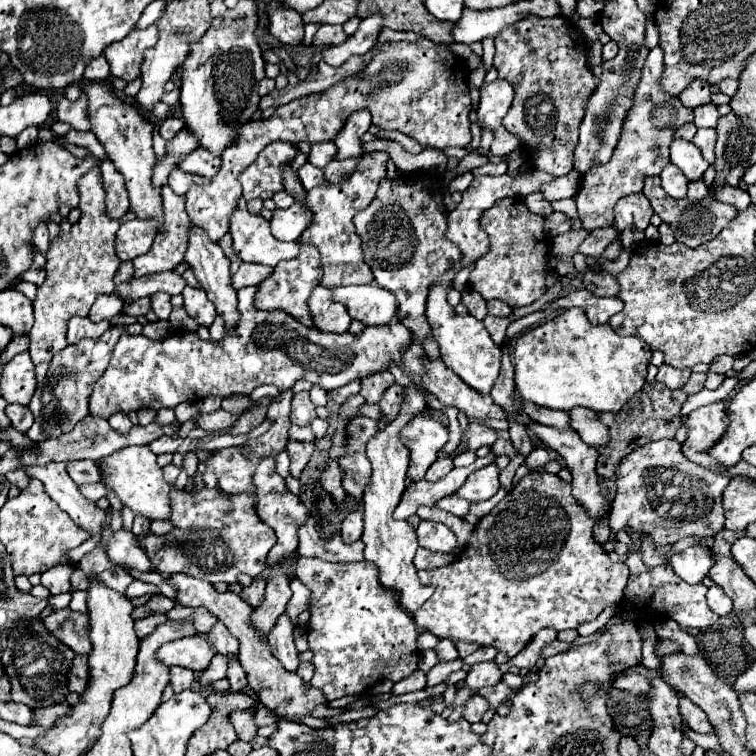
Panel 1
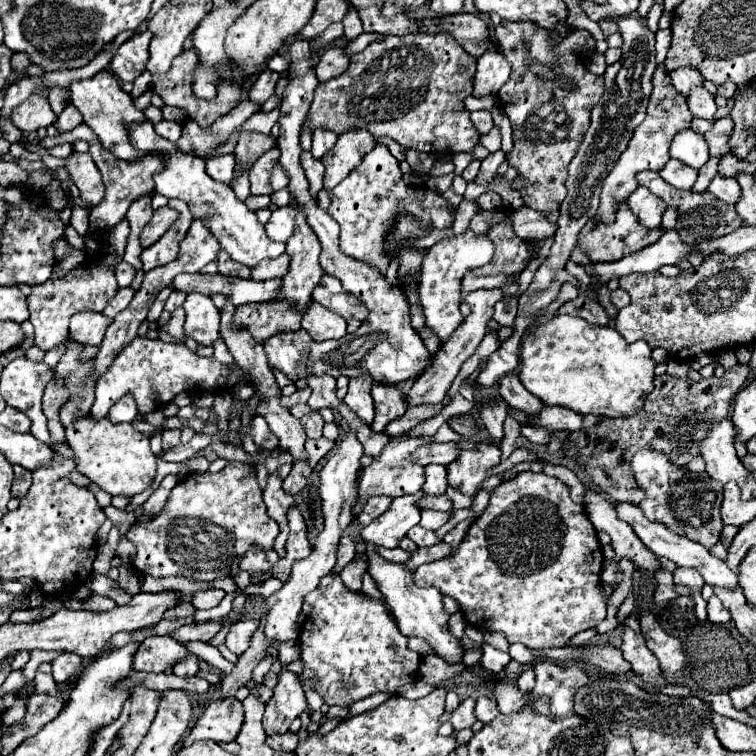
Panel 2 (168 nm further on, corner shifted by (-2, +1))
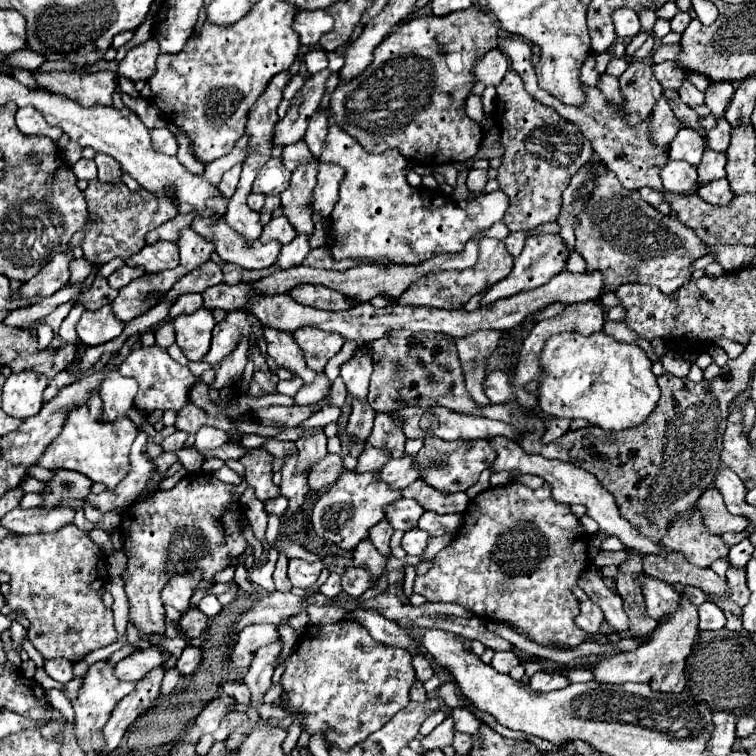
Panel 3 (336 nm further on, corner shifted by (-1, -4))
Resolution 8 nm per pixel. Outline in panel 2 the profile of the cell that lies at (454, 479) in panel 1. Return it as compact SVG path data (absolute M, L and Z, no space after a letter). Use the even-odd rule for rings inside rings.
M419 490L417 494L395 498L389 510L381 514L377 522L371 522L369 526L363 528L361 532L363 540L373 542L377 546L385 546L385 548L395 548L399 540L409 532L409 528L413 528L419 522L417 500L423 496L425 492Z

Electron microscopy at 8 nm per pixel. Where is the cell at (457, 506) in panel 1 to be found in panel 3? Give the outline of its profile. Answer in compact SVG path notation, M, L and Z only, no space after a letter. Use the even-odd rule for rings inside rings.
M396 499L396 503L384 507L384 513L394 529L410 531L418 525L418 519L424 513L424 509L414 499Z

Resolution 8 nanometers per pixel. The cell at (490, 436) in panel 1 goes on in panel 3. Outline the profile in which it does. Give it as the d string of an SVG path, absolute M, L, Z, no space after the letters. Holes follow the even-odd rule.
M404 455L402 459L390 459L376 471L376 477L384 479L384 483L388 483L388 487L392 489L404 489L406 485L414 483L420 475L418 469L414 469L412 461L412 455Z

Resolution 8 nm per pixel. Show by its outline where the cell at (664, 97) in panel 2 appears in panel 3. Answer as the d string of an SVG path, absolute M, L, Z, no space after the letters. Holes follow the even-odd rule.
M660 97L654 111L652 111L652 121L650 121L650 139L654 145L668 149L676 131L680 129L678 119L674 117L666 97Z

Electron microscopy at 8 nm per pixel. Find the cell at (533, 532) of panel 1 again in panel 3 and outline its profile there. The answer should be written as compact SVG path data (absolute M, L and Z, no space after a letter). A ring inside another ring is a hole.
M522 483L490 487L468 503L466 511L462 513L460 533L456 533L452 543L434 557L430 571L416 577L414 591L428 601L458 603L478 617L516 625L540 645L578 647L588 639L588 635L574 623L574 617L580 613L580 605L570 589L576 585L584 567L588 567L586 537L588 533L570 507L552 499L550 485L544 483L540 489L530 489Z

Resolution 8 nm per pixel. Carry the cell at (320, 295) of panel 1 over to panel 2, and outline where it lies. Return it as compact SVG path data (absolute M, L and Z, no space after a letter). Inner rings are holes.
M311 302L309 310L303 316L301 328L307 330L313 340L321 342L321 340L345 336L347 322L341 316L333 314L331 310L325 310L325 306L317 306L317 302Z

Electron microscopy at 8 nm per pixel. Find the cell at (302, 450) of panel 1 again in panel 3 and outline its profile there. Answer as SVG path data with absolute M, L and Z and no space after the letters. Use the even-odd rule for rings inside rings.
M276 497L276 499L268 501L268 503L264 503L264 511L272 513L272 515L278 515L278 517L284 515L286 507L288 507L288 499L284 499L284 497Z

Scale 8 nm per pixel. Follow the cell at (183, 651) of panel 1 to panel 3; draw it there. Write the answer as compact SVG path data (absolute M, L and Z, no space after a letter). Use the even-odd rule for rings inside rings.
M154 647L146 651L134 651L114 667L114 675L124 681L140 681L150 669L164 663L164 659L166 659L164 653L160 653Z

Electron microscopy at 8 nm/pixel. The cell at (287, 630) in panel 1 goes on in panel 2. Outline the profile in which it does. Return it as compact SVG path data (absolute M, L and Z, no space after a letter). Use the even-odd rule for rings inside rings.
M287 664L279 674L277 686L273 688L273 698L267 702L263 714L263 726L267 734L287 732L289 724L307 708L305 692L301 688L301 676L291 672Z

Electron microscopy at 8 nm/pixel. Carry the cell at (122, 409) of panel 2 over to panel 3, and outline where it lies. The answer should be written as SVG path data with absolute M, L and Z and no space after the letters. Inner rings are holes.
M116 369L108 371L108 377L104 377L104 383L100 383L104 419L114 421L118 415L126 415L126 411L134 405L136 391L138 391L136 379L124 377Z

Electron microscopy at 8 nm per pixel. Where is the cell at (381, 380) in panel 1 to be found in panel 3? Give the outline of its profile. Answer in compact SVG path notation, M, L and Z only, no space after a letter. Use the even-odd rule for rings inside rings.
M378 413L376 415L368 443L372 447L378 447L378 449L388 451L392 459L404 457L406 437L402 433L400 423L396 419L392 419L388 413Z

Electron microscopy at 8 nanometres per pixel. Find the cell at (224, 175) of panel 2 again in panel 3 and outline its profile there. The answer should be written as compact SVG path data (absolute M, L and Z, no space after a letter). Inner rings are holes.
M236 165L236 167L232 167L232 169L228 171L228 175L224 173L222 183L220 183L220 193L222 193L226 199L230 199L230 197L234 195L236 185L238 185L238 181L240 181L240 171L242 171L242 167Z

